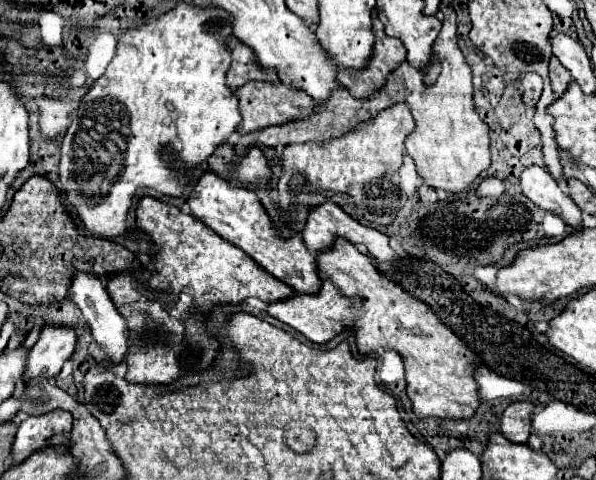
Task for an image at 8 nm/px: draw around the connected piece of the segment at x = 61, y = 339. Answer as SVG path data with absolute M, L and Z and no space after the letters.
M45 327L39 335L39 341L27 355L23 381L27 383L35 377L45 379L57 377L63 363L73 353L75 341L77 341L75 333L67 327Z

